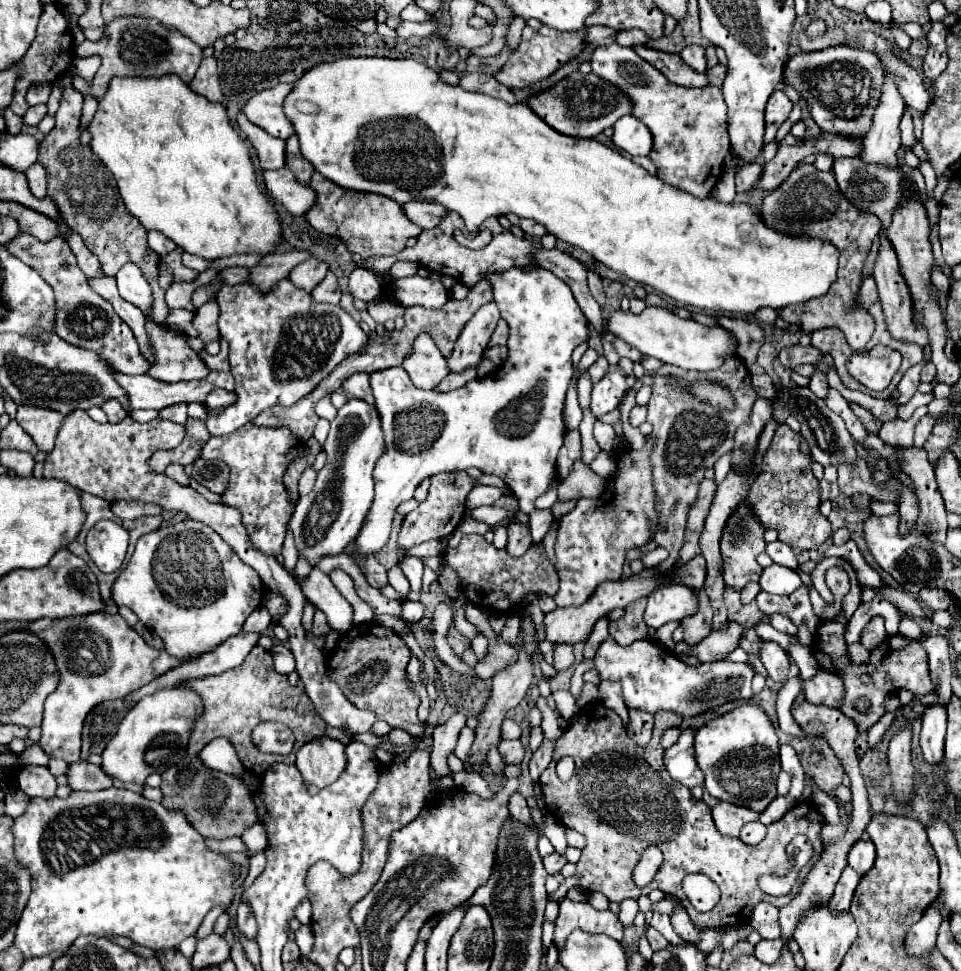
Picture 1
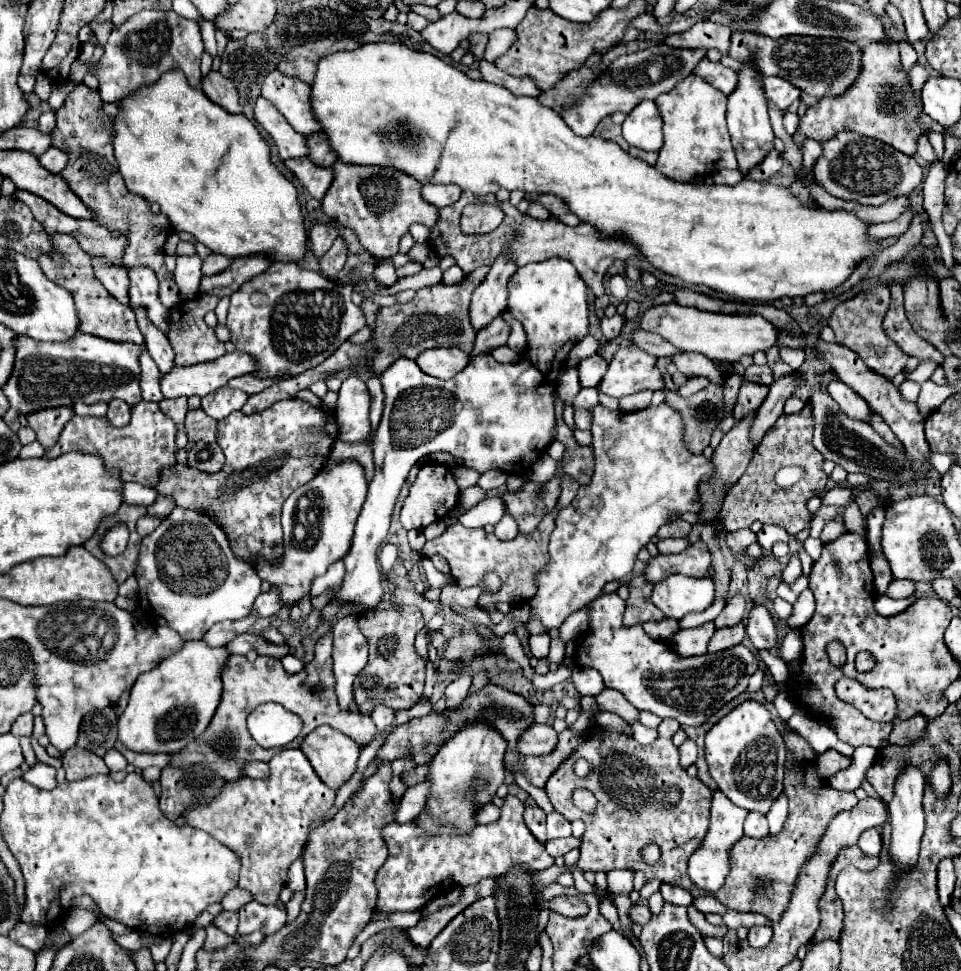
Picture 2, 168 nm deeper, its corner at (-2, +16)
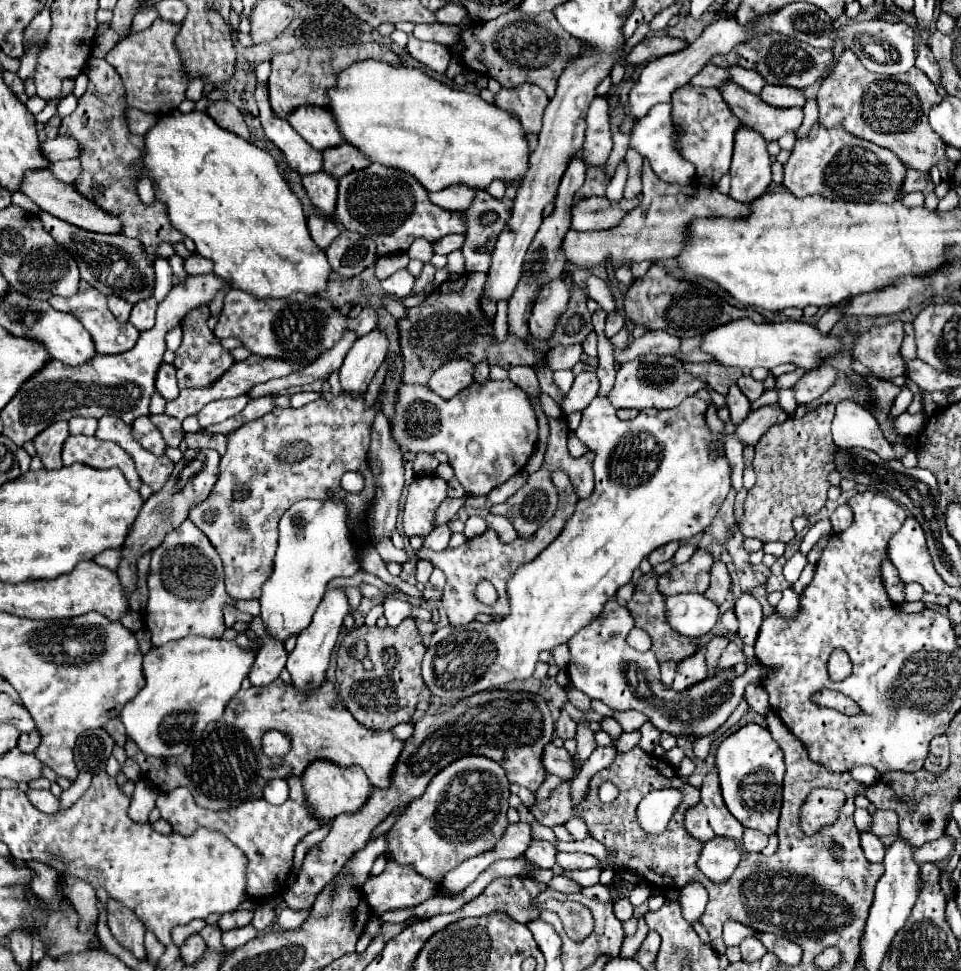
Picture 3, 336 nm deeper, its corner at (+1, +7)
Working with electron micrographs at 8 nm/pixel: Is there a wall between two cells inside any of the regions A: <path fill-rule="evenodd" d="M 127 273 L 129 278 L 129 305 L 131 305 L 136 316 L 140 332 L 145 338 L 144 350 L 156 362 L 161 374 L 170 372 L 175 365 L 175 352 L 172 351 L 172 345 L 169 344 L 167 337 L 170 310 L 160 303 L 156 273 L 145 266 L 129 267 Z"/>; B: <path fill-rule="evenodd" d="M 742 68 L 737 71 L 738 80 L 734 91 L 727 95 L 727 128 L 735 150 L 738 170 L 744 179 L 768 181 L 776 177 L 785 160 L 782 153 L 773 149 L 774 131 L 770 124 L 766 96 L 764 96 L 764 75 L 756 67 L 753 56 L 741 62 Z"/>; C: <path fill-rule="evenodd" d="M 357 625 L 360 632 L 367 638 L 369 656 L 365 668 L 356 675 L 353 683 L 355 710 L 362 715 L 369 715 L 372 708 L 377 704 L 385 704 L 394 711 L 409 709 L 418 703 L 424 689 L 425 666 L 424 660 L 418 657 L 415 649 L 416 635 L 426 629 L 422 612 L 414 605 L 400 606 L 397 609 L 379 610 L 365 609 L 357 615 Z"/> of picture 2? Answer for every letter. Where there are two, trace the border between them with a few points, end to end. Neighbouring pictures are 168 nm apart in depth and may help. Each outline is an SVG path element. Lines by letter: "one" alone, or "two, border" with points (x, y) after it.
A: two, border (132, 307), (141, 306), (146, 315), (166, 333)
B: two, border (773, 150), (758, 163), (744, 175)
C: one

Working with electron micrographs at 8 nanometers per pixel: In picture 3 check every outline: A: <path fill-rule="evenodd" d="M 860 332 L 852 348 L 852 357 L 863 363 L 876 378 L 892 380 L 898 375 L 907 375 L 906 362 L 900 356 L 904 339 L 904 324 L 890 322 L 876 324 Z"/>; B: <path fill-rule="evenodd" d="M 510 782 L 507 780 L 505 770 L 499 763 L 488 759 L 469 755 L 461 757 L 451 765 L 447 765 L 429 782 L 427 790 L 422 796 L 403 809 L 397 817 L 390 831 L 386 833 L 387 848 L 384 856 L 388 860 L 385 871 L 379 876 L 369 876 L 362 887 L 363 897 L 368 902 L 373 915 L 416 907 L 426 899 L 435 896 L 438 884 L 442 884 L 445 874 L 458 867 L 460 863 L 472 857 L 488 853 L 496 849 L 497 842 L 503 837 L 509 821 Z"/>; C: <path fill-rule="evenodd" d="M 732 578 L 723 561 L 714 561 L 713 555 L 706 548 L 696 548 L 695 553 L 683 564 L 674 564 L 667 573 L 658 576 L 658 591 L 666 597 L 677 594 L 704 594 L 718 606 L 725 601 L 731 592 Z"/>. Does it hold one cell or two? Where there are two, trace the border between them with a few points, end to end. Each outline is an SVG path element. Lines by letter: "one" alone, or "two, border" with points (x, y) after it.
A: one
B: two, border (388, 860), (394, 860), (401, 865), (410, 865), (421, 875), (433, 880), (437, 884)
C: two, border (714, 561), (711, 565), (709, 583), (704, 594)

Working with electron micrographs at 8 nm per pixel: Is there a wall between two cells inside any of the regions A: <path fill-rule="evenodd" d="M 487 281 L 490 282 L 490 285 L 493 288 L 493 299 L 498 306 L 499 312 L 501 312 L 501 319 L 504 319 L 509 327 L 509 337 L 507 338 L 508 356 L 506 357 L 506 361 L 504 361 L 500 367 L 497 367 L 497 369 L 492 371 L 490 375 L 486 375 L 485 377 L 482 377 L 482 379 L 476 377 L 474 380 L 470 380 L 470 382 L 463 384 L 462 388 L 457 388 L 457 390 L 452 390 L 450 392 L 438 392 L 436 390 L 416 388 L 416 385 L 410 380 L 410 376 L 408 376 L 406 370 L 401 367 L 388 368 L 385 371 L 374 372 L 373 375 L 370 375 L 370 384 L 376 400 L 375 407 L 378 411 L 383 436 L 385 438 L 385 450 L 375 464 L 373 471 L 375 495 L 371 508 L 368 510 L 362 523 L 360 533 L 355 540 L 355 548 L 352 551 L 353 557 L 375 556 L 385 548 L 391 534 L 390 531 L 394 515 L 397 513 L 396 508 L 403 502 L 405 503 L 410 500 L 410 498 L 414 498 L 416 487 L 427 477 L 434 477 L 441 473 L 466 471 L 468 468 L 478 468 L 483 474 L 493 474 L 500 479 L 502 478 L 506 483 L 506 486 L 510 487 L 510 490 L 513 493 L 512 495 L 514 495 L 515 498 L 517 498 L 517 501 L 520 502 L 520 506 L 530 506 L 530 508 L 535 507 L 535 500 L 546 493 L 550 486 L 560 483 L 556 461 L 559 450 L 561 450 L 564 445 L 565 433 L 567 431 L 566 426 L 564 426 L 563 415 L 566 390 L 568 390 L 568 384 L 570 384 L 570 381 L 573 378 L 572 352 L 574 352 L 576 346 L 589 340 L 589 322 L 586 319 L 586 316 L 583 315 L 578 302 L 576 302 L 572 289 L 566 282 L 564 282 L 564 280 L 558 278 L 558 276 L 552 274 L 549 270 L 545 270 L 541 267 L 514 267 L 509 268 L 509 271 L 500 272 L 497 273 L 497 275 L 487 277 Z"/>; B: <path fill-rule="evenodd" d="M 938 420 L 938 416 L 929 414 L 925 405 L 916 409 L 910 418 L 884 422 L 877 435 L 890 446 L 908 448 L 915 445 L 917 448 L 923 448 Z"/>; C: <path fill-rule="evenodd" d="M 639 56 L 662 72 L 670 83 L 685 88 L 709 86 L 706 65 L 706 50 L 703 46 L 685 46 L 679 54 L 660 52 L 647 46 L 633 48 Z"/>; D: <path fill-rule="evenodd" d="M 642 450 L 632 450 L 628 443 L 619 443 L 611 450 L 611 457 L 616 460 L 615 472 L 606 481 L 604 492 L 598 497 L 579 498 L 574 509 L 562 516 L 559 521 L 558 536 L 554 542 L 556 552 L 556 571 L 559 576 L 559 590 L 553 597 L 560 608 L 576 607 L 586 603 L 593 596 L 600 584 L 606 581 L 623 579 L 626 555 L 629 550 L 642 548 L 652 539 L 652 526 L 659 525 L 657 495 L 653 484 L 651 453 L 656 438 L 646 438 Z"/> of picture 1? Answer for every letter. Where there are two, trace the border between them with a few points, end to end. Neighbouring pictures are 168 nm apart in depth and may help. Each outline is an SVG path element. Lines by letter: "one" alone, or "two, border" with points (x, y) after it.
A: one
B: two, border (928, 413), (915, 425), (912, 439), (913, 444)
C: two, border (679, 54), (679, 57), (684, 62), (696, 71), (703, 73)
D: one

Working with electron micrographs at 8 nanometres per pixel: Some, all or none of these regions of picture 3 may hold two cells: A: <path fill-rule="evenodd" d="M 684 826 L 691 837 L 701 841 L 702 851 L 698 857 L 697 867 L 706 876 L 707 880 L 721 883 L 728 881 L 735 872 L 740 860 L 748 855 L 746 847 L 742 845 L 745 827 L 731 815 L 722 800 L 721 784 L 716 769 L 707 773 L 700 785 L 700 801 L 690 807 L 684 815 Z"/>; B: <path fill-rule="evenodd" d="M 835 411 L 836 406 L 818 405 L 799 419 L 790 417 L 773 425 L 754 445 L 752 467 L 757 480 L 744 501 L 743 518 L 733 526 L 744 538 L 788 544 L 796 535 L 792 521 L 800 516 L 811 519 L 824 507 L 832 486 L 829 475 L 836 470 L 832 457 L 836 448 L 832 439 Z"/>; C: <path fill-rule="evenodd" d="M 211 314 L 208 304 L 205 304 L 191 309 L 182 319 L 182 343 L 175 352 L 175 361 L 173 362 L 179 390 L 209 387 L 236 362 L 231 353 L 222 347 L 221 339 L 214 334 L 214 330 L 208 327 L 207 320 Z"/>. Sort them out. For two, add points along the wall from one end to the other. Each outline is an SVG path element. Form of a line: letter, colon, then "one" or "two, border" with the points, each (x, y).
A: two, border (702, 844), (715, 836), (725, 836), (735, 843), (742, 857)
B: one
C: one

